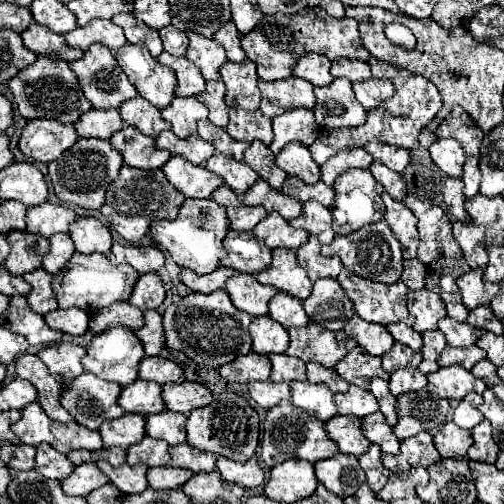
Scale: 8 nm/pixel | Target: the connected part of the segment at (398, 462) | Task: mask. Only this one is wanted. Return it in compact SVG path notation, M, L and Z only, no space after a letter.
M419 432L417 436L401 442L401 452L397 456L381 456L381 462L391 472L405 472L413 466L429 468L439 460L439 452L433 446L433 438L427 432Z

